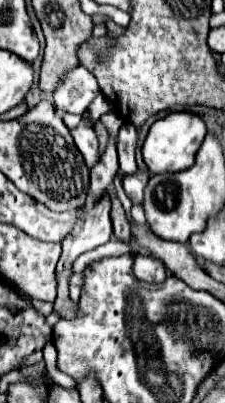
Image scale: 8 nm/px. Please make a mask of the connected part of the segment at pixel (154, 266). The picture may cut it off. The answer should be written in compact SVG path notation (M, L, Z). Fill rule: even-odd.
M135 255L135 263L133 263L133 273L135 279L145 281L145 283L161 283L167 273L165 273L165 265L159 259L153 257L139 257Z

